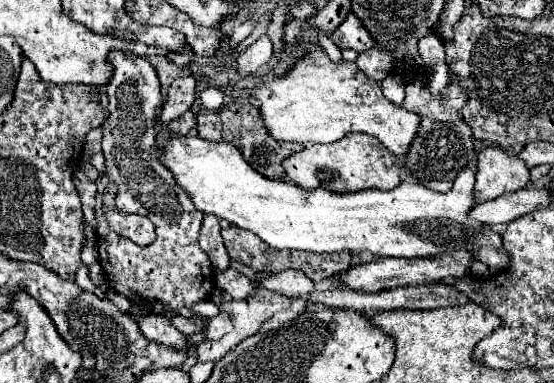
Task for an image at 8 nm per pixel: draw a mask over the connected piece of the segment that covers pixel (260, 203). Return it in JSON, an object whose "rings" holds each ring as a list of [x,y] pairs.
{"rings":[[[159,123],[155,129],[157,137],[157,149],[161,151],[157,161],[165,165],[177,185],[185,189],[185,193],[191,197],[193,205],[203,211],[211,213],[215,217],[221,217],[239,229],[255,233],[259,239],[263,239],[273,249],[303,249],[313,253],[335,253],[335,251],[371,251],[377,257],[437,257],[443,253],[467,249],[473,251],[473,259],[481,261],[489,267],[505,269],[509,265],[509,255],[503,251],[501,235],[493,231],[489,225],[481,225],[473,219],[469,219],[469,211],[475,207],[473,197],[473,185],[475,185],[475,173],[467,165],[467,169],[461,169],[457,179],[453,181],[453,189],[447,193],[437,193],[421,183],[399,183],[393,191],[379,191],[379,189],[367,189],[357,193],[329,193],[325,189],[305,191],[297,187],[295,183],[287,181],[271,181],[257,171],[251,169],[251,165],[241,157],[241,153],[235,149],[235,145],[229,145],[225,141],[213,143],[205,141],[197,135],[175,135],[169,125]]]}

